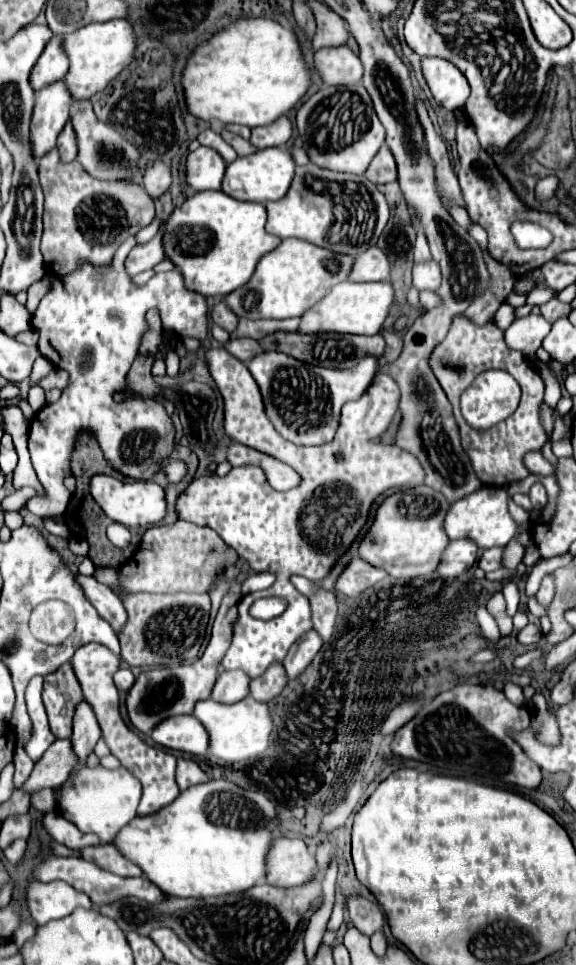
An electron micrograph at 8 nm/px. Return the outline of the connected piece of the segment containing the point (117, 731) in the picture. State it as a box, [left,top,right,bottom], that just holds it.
[72,644,178,816]

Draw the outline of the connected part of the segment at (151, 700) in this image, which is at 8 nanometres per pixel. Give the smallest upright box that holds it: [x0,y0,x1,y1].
[126,594,240,734]

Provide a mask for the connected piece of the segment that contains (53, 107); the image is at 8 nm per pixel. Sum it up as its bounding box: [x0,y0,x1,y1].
[30,80,72,158]

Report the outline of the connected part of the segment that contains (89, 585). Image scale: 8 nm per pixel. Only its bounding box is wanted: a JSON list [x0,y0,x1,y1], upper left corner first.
[74,572,126,632]

